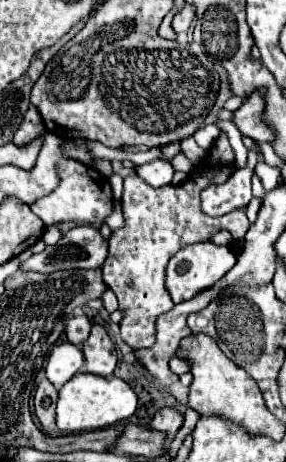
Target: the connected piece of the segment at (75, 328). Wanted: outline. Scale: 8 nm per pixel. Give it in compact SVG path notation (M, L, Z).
M73 316L67 320L67 328L65 328L65 336L71 344L81 346L83 340L87 340L91 330L91 322L87 316Z

